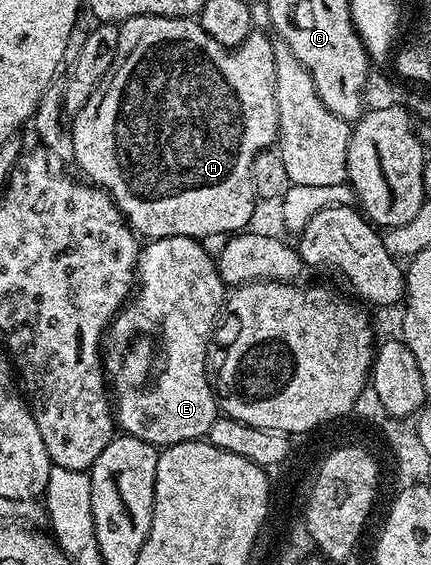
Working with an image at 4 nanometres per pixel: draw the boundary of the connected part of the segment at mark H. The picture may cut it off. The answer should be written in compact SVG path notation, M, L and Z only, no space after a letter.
M130 16L128 20L119 24L119 41L117 42L117 58L113 58L113 66L109 66L109 74L105 74L105 78L96 88L95 93L89 98L89 102L85 102L85 106L81 106L79 113L73 117L69 124L69 131L73 138L73 150L75 151L74 163L79 164L79 168L84 172L82 175L86 177L90 183L100 187L108 196L111 197L119 213L127 219L127 224L140 237L147 240L160 240L161 238L169 238L170 236L194 236L196 238L204 238L203 236L219 236L226 237L228 234L242 232L248 227L247 224L251 220L251 215L255 212L255 204L257 205L257 197L253 190L253 182L251 181L251 167L253 166L253 158L258 152L268 151L276 143L279 134L279 123L277 122L277 98L275 97L275 52L272 41L267 41L267 35L261 30L252 30L245 40L238 44L236 48L222 48L213 38L209 38L209 34L205 34L205 30L200 26L198 19L184 18L181 16Z

